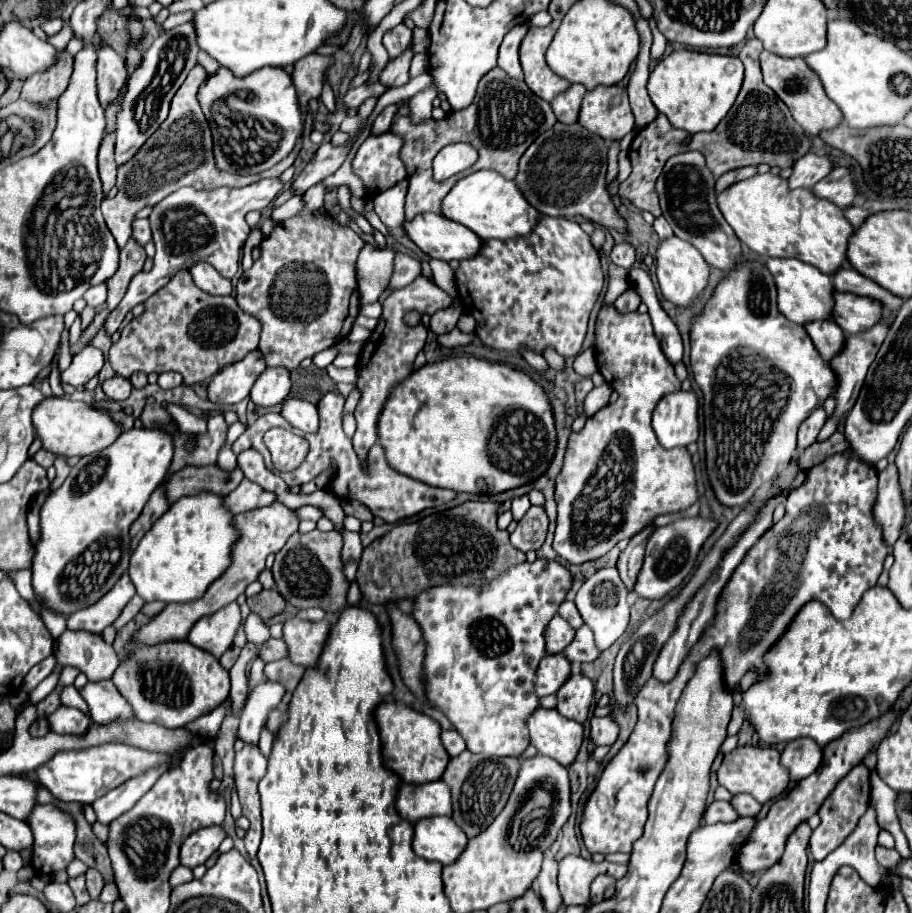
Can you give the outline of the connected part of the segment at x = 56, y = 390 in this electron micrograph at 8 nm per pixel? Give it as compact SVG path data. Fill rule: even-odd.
M60 344L56 349L56 354L52 361L52 372L49 376L49 384L53 393L53 396L61 397L64 395L64 391L61 386L60 378L59 378L59 370L58 370L58 356L60 352Z

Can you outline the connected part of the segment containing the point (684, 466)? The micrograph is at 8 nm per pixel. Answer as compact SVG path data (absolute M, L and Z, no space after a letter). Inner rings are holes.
M614 306L602 308L596 322L596 360L600 374L620 394L610 406L604 406L586 420L582 432L570 436L564 468L556 480L558 524L554 536L554 550L572 564L596 560L612 550L622 538L632 538L640 530L652 524L654 516L668 512L682 512L698 500L696 470L692 456L686 448L666 450L658 444L652 430L652 410L664 394L680 390L680 380L674 374L674 366L666 360L658 338L654 336L648 314L618 314Z

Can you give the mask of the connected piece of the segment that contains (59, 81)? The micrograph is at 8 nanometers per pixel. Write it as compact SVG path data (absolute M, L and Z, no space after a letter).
M62 50L62 56L58 56L58 64L54 64L54 68L38 72L36 76L30 76L30 80L24 82L22 98L32 102L48 102L60 98L72 76L72 60L74 58L66 56L66 50Z

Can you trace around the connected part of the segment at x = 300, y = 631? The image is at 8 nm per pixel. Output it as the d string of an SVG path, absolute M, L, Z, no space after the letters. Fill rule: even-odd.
M300 616L290 618L284 624L284 640L288 644L290 660L304 668L316 668L316 662L326 646L330 634L330 622L310 622Z

